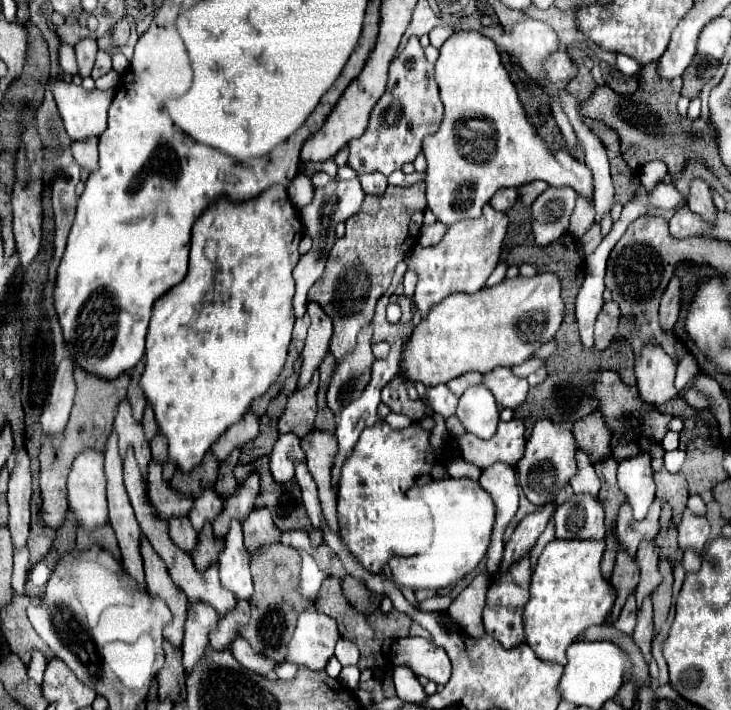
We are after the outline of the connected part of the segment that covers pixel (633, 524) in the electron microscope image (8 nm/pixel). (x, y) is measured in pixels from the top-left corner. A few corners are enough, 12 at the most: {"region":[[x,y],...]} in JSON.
{"region":[[627,503],[619,509],[615,535],[631,557],[641,541],[659,531],[661,505],[633,519]]}

